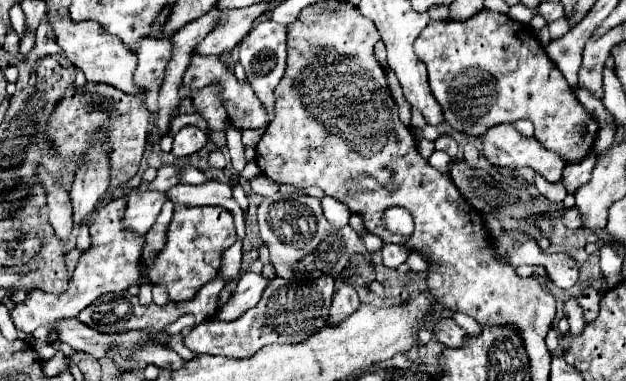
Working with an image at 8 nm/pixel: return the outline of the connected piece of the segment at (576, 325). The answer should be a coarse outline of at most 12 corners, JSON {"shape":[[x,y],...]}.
{"shape":[[576,298],[564,302],[564,316],[570,322],[570,334],[582,334],[586,326]]}

